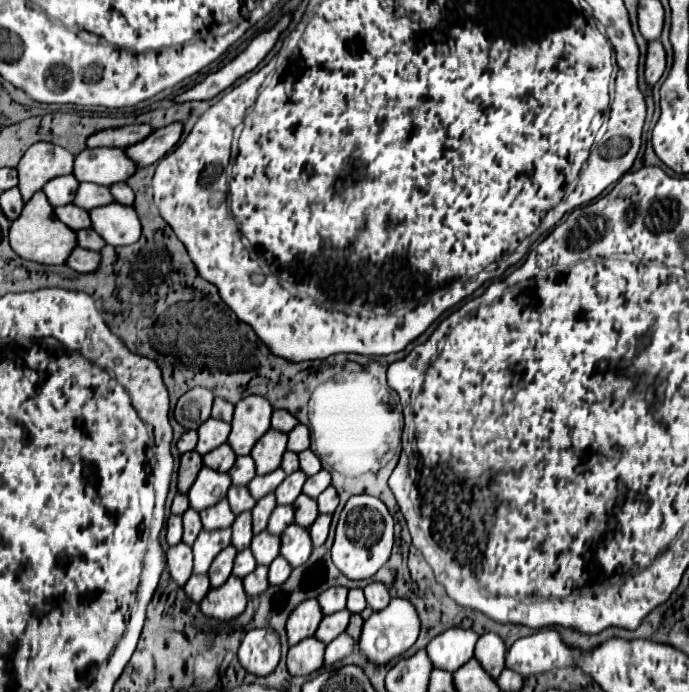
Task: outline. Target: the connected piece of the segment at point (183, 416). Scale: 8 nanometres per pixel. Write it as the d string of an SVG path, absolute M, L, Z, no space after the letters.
M192 388L184 396L180 396L174 408L176 422L182 424L186 430L196 430L202 422L210 418L212 400L214 396L206 388Z

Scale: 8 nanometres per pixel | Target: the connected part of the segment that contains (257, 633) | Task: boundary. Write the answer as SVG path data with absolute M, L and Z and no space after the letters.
M254 628L246 632L238 660L242 668L254 676L268 676L274 672L280 660L280 638L272 628Z

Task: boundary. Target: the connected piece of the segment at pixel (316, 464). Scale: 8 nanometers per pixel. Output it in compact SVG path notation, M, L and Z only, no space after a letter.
M304 450L304 452L300 452L298 456L300 456L300 470L302 470L306 476L314 476L316 472L322 470L320 460L318 460L318 456L316 456L312 450Z

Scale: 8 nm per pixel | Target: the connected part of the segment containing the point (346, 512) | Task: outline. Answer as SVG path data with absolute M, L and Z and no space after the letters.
M360 494L352 496L340 512L334 546L332 546L332 562L336 568L350 580L364 580L374 576L390 558L394 546L394 520L380 498Z

